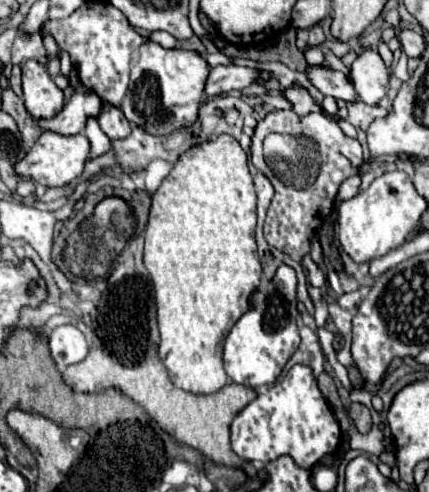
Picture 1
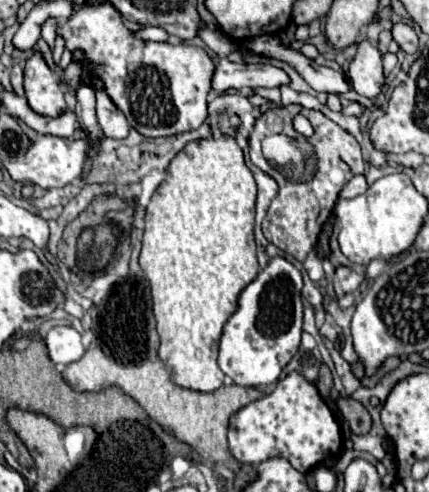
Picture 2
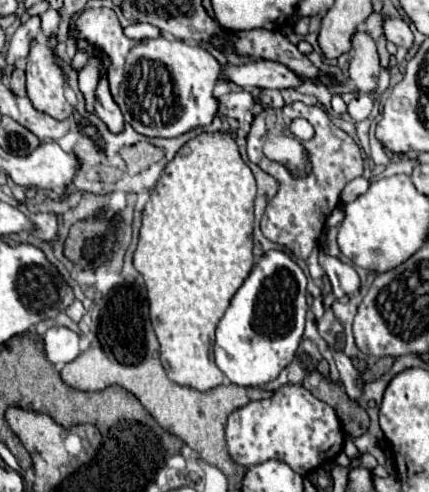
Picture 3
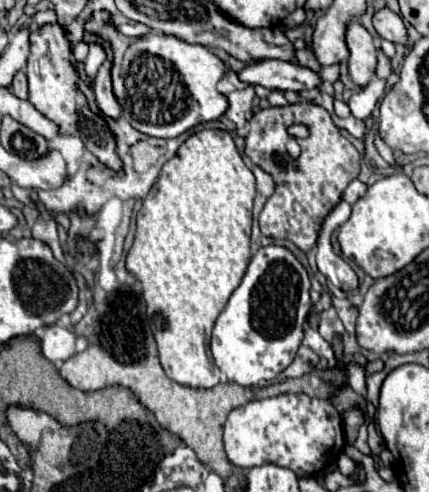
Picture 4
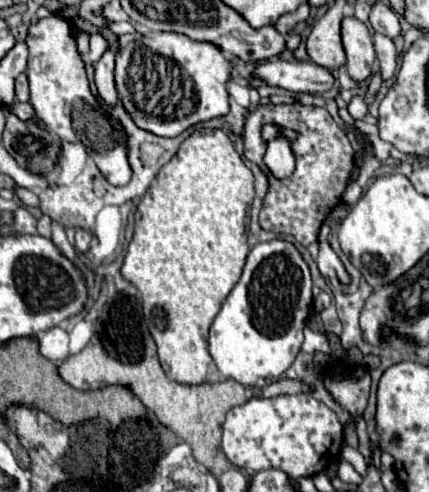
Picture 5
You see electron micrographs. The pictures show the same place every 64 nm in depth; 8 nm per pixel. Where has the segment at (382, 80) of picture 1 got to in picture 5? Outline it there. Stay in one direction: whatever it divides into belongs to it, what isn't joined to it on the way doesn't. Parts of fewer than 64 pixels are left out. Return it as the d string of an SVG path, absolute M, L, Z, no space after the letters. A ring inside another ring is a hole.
M344 18L342 20L342 44L346 52L346 68L354 80L366 80L372 72L374 64L374 46L368 28L358 18Z

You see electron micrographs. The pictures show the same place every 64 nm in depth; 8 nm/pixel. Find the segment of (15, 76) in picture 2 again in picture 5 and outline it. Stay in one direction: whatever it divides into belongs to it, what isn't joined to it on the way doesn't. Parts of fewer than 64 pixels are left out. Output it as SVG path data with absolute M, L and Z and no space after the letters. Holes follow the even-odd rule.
M20 74L16 78L16 98L20 102L30 102L30 90L28 90L28 78L26 78L26 74Z

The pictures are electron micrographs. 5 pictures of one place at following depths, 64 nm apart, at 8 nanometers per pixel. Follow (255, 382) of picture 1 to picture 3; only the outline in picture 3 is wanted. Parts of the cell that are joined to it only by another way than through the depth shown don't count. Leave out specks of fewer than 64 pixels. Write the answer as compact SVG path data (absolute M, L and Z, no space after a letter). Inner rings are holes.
M268 250L256 260L250 276L234 294L216 328L216 366L232 384L246 388L264 386L292 362L308 312L306 284L302 268L282 250Z

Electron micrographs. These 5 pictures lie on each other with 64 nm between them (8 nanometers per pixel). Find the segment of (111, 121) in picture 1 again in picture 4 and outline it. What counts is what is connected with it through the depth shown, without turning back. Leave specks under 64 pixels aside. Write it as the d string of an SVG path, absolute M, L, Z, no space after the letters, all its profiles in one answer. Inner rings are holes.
M104 60L104 64L100 66L96 78L94 78L94 94L96 94L96 102L100 106L100 110L106 116L120 116L120 104L112 92L112 78L110 78L110 70L112 70L112 62Z

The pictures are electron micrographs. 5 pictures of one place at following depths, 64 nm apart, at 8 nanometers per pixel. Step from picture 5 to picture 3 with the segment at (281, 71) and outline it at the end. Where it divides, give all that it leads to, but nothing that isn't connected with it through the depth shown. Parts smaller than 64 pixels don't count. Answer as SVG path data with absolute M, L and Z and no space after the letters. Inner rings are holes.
M258 60L258 62L248 62L242 66L226 66L228 80L234 84L246 88L298 88L306 78L298 76L294 70L280 62L272 60Z

